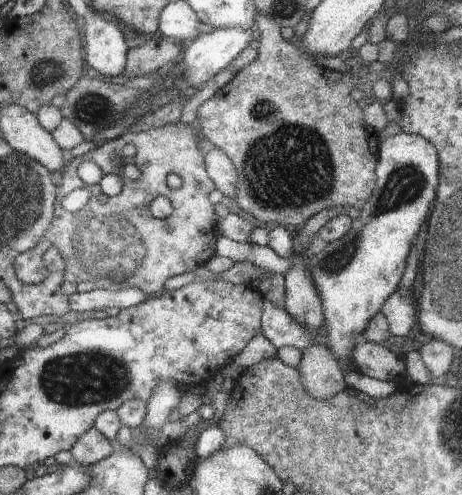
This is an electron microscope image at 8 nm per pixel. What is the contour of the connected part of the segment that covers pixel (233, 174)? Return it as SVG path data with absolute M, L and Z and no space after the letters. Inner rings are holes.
M212 147L203 153L204 170L216 189L226 196L226 199L237 197L238 173L227 154L218 147Z

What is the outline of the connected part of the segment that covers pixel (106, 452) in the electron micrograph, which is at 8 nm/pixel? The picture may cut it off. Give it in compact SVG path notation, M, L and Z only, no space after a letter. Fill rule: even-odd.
M94 426L75 442L70 452L73 462L84 467L114 454L110 441Z

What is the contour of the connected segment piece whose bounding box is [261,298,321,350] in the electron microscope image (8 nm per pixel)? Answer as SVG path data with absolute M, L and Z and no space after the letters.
M263 298L261 333L277 350L282 347L303 350L321 338L321 335L317 339L312 337L286 312L285 307L278 308L266 298Z

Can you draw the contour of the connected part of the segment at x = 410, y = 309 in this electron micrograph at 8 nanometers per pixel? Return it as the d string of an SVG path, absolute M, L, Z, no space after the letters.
M398 290L394 291L384 302L380 313L386 317L388 331L394 336L408 336L416 322L413 298L401 296Z

